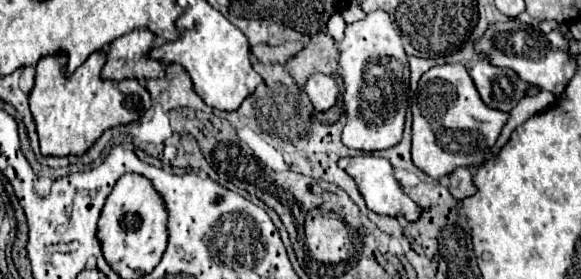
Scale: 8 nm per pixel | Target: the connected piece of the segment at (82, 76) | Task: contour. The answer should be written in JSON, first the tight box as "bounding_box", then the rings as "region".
{"bounding_box":[30,50,150,156],"region":[[[98,50],[88,56],[88,60],[76,68],[70,78],[64,78],[64,56],[48,56],[42,58],[36,66],[36,84],[30,92],[30,112],[36,122],[38,138],[40,138],[40,152],[42,156],[82,156],[108,128],[130,124],[140,120],[146,110],[150,110],[150,94],[138,80],[120,80],[120,82],[104,82],[100,78],[100,70],[104,66],[104,50]]]}

